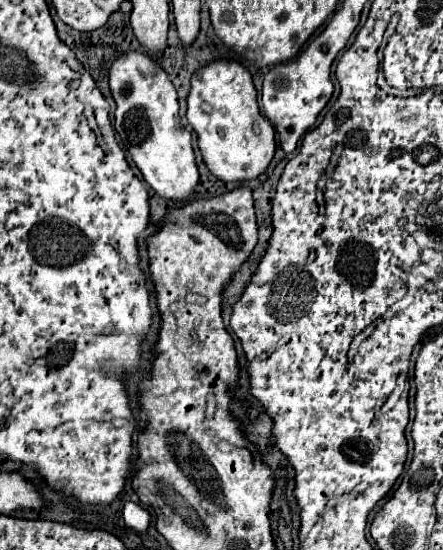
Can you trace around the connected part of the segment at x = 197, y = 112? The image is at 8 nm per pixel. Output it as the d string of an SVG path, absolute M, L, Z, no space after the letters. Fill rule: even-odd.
M218 58L192 74L186 120L198 136L204 164L222 182L258 178L274 158L274 128L260 114L250 72L236 60Z

